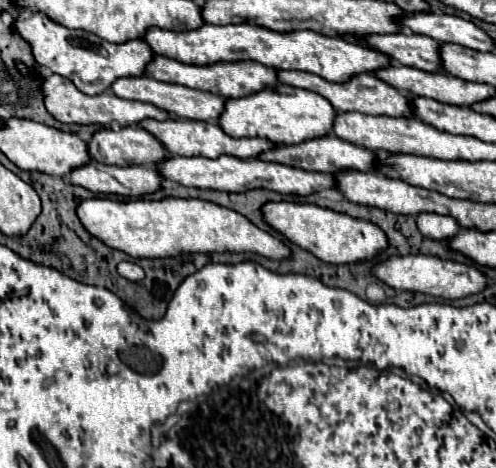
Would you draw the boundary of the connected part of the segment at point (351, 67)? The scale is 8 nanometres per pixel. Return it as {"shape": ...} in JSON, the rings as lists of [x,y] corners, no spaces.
{"shape":[[[237,23],[237,25],[201,25],[199,29],[191,31],[169,31],[161,27],[149,27],[145,31],[145,43],[153,49],[157,55],[165,55],[171,59],[177,59],[181,63],[191,65],[209,65],[217,61],[257,61],[271,69],[297,69],[297,71],[309,71],[315,73],[327,81],[341,83],[347,81],[355,73],[371,73],[379,67],[389,65],[389,57],[363,47],[361,43],[347,41],[347,39],[333,39],[327,35],[317,35],[317,31],[291,31],[291,33],[279,33],[269,31],[267,27],[257,27],[251,23]]]}

